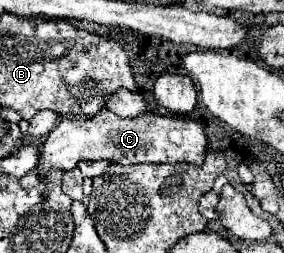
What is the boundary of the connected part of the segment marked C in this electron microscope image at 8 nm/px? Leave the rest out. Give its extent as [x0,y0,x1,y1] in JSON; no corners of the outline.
[39,108,209,174]

